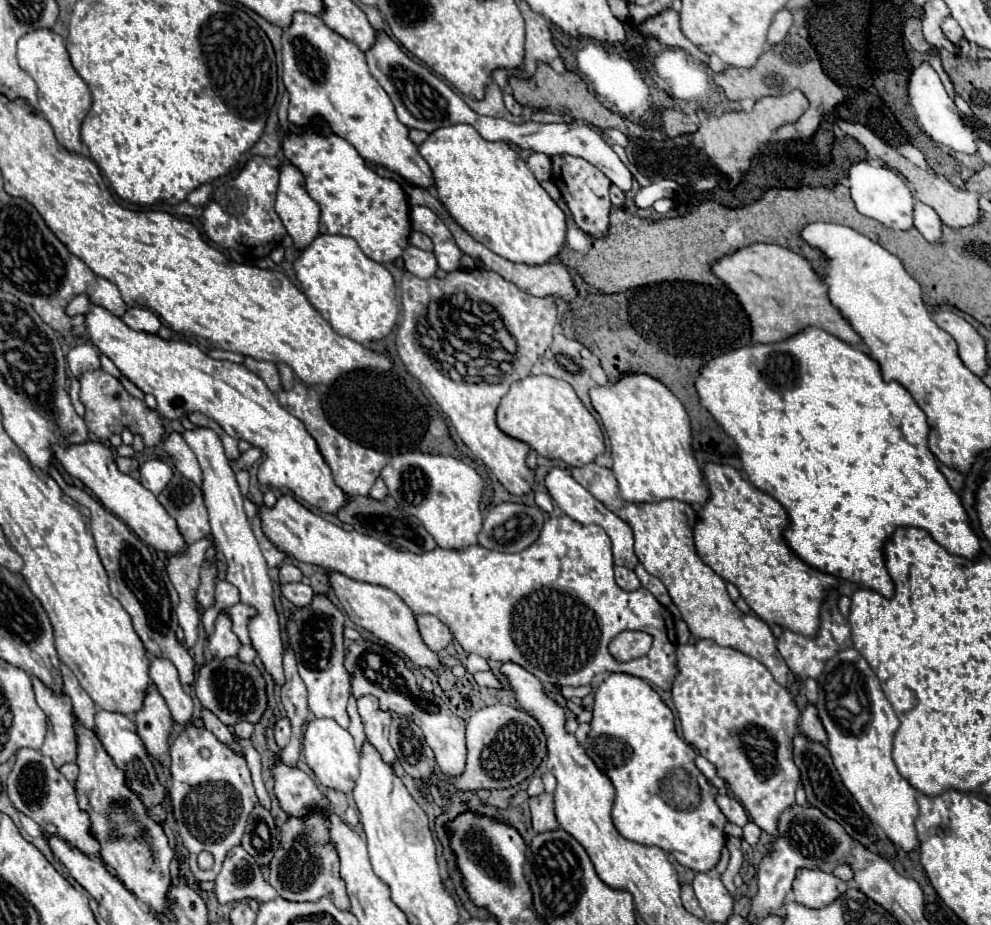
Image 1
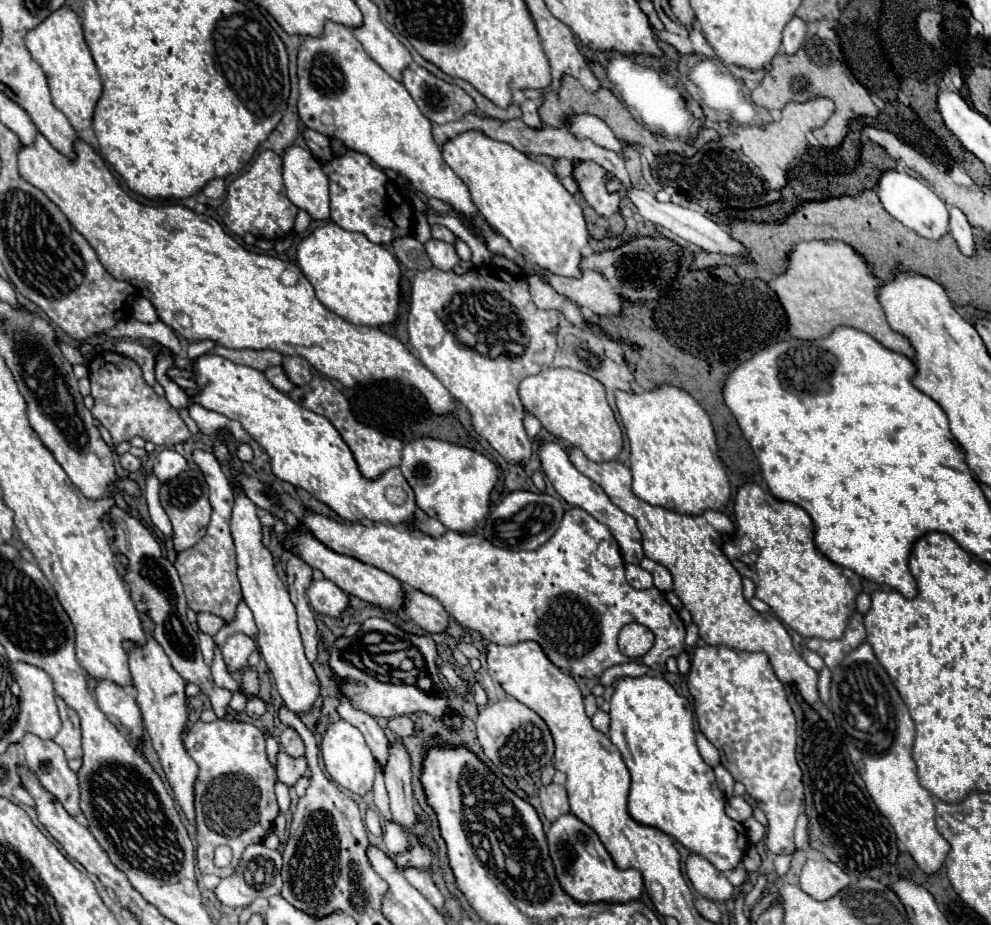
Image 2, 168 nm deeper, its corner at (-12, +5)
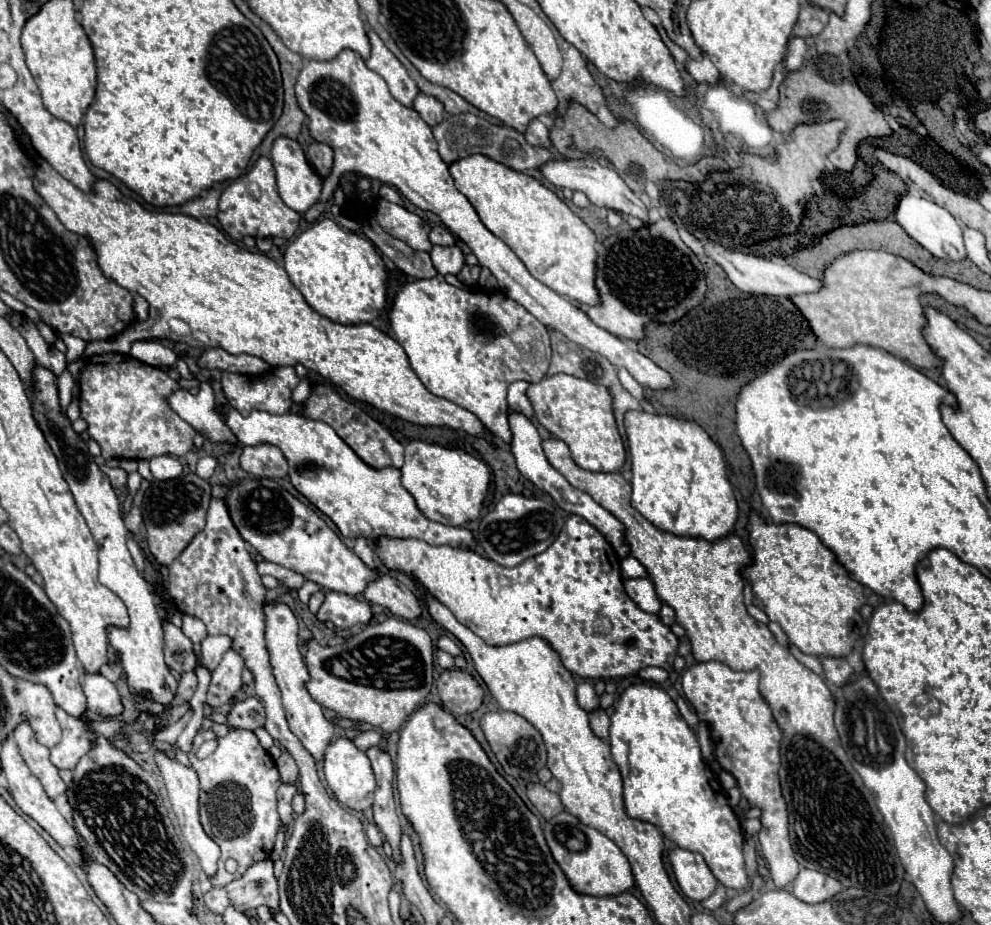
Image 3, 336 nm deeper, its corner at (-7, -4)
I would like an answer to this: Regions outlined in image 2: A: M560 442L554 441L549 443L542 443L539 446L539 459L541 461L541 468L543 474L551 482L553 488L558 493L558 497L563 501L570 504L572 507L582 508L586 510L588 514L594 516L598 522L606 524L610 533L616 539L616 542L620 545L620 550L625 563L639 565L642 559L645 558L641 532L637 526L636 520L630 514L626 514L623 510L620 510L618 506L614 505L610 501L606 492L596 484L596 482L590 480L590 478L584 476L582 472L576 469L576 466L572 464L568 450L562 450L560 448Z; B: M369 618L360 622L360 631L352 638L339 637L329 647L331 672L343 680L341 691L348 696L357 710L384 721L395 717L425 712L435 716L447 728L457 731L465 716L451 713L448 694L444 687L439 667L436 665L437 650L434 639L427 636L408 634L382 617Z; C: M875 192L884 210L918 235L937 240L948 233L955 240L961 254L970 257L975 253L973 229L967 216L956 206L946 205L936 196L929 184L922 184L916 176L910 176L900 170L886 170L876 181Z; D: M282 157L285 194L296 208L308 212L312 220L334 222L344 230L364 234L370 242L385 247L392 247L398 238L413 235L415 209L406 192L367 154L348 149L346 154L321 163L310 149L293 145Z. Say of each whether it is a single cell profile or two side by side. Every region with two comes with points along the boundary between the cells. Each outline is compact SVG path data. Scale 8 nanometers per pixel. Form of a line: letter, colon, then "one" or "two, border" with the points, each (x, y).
A: one
B: one
C: two, border (947, 205), (948, 219), (948, 232)
D: two, border (321, 163), (321, 169), (328, 180), (329, 220)

